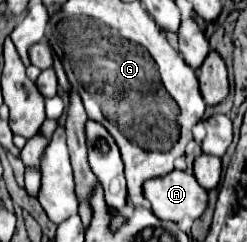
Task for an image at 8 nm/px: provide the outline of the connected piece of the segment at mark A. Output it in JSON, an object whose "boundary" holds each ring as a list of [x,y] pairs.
{"boundary":[[[172,170],[160,178],[144,182],[144,198],[160,220],[180,222],[184,218],[200,218],[208,204],[206,190],[192,178],[192,174]]]}

